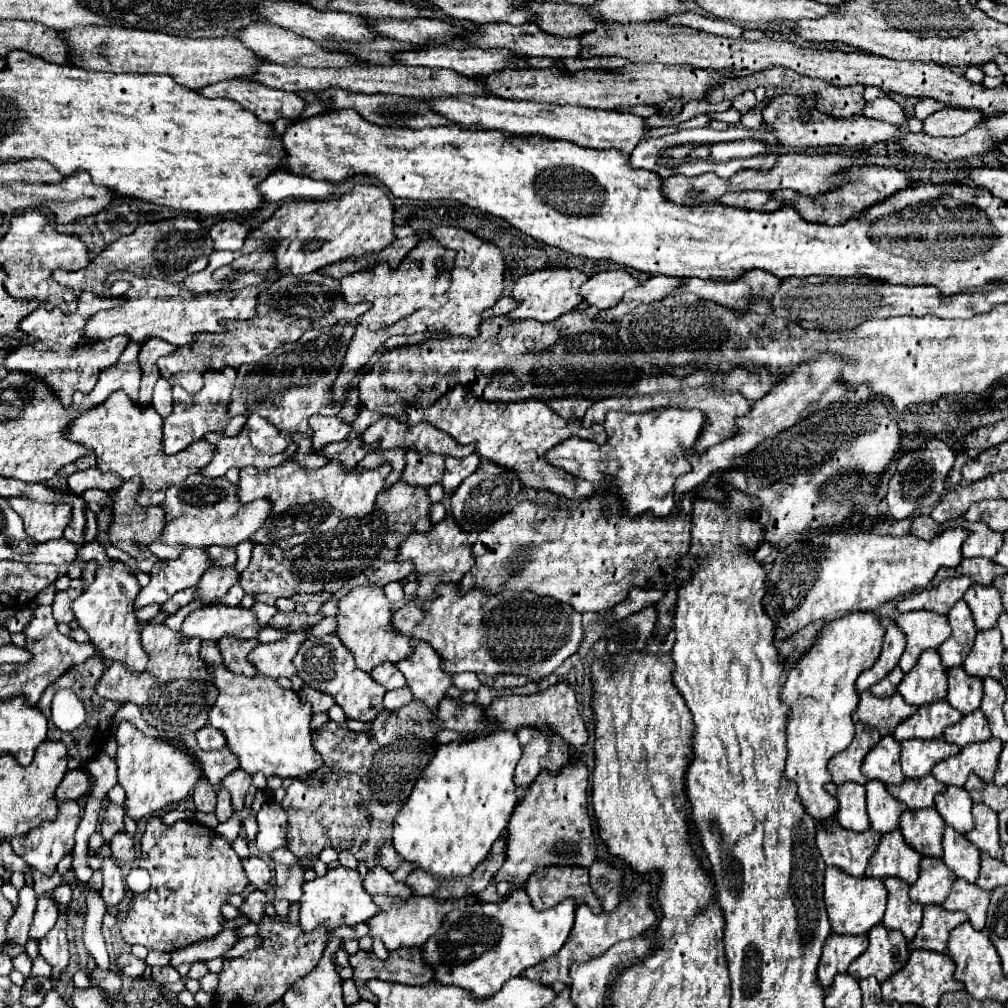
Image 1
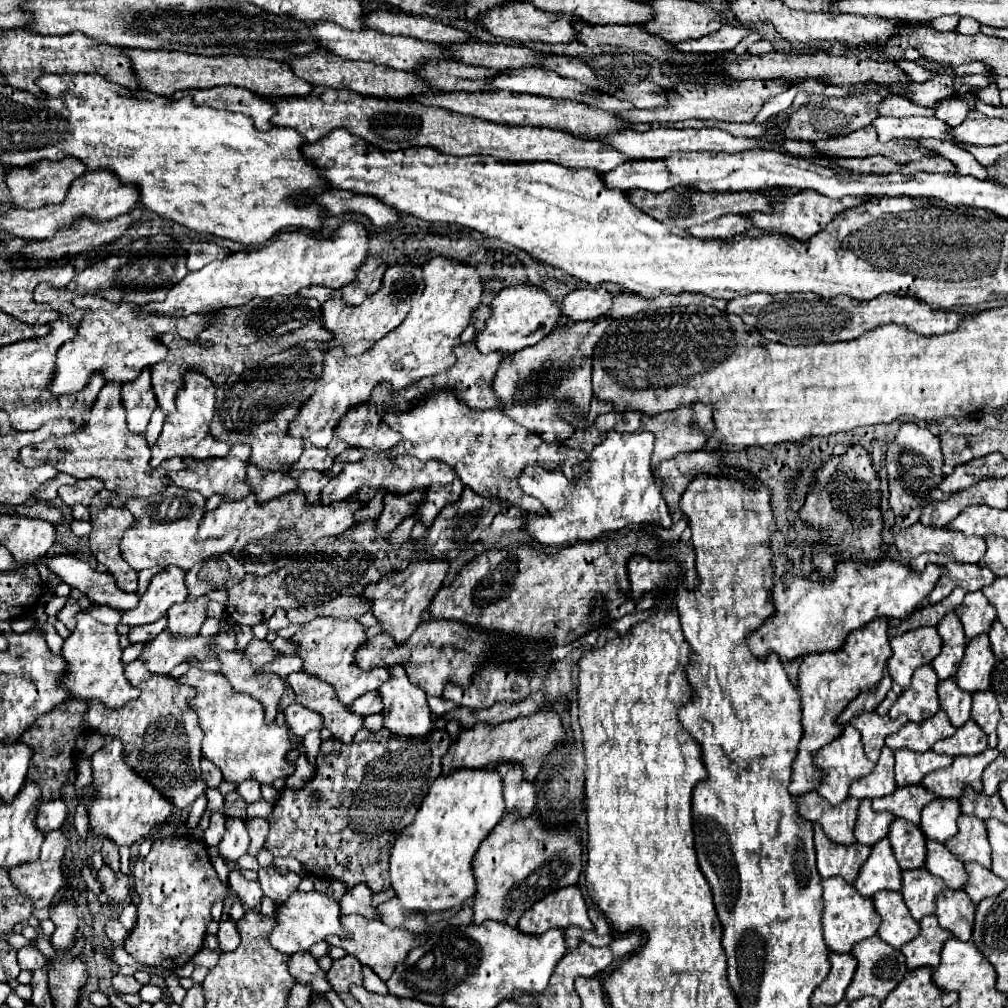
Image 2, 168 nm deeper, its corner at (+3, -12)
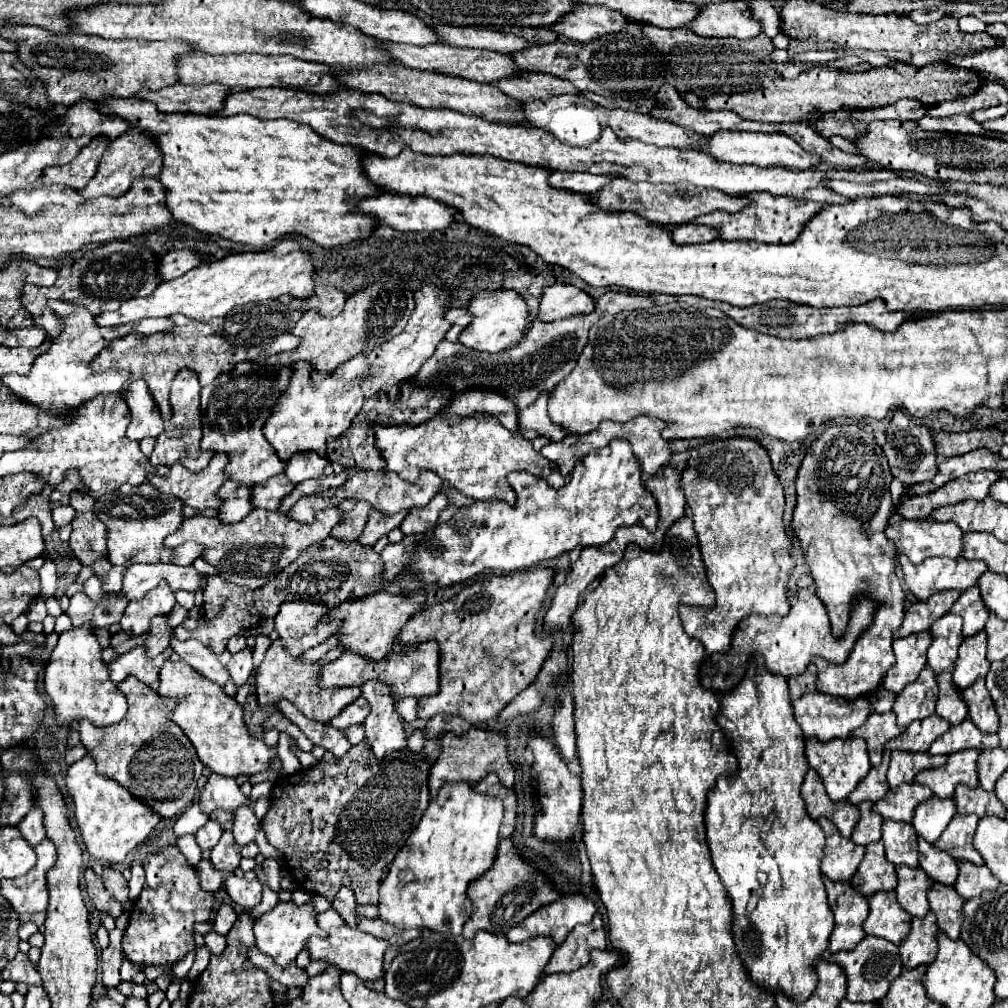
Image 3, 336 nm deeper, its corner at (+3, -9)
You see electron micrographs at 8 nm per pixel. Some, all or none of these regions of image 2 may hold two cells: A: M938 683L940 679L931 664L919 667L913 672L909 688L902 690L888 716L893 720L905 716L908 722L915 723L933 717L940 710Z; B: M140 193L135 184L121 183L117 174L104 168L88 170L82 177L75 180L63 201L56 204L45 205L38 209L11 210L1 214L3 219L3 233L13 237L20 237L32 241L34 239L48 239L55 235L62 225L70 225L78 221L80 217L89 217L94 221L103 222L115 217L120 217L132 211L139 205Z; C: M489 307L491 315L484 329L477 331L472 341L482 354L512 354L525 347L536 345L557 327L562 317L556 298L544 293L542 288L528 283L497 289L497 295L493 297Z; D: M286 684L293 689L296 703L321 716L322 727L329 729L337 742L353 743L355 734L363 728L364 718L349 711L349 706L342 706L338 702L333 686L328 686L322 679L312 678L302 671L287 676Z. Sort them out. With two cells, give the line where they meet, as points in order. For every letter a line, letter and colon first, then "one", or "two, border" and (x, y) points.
A: one
B: one
C: one
D: one

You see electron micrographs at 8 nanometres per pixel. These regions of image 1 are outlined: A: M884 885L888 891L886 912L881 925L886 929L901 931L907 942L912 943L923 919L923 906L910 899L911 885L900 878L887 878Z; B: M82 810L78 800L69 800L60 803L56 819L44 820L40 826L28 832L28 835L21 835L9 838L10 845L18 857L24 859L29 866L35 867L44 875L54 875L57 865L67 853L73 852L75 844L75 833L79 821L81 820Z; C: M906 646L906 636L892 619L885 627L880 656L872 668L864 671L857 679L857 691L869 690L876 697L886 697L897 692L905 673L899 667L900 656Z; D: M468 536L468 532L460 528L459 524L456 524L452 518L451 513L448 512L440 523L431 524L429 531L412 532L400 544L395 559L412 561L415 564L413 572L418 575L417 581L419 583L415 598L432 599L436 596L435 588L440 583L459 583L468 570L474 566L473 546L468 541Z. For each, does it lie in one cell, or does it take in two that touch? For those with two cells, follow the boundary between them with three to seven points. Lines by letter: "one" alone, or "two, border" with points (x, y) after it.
A: one
B: one
C: two, border (898, 666), (894, 666), (882, 678), (872, 684), (869, 689)
D: one

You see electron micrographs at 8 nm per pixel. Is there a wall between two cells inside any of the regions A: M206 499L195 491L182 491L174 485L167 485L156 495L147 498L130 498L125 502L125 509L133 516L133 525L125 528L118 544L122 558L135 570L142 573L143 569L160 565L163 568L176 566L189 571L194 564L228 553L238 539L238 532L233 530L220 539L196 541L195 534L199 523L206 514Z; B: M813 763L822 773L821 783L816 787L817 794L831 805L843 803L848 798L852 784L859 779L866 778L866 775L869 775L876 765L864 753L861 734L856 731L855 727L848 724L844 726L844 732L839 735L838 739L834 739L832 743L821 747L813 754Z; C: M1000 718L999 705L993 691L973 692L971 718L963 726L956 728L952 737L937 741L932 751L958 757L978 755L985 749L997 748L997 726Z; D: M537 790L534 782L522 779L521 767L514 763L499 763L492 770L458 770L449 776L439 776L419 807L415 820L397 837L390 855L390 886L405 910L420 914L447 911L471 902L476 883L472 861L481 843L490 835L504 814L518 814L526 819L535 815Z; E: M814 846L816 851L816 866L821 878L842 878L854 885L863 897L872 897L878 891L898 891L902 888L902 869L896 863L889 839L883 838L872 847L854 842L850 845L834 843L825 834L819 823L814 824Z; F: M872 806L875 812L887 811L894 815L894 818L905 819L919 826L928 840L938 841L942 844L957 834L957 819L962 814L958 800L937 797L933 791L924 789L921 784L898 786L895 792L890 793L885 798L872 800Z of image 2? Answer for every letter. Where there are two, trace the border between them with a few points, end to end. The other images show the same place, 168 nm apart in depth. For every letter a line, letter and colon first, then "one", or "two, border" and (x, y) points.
A: one
B: one
C: two, border (970, 719), (986, 735), (988, 747)
D: two, border (494, 769), (501, 779), (503, 804), (506, 813)
E: two, border (870, 848), (868, 856), (858, 870), (854, 884)
F: two, border (936, 796), (921, 810), (919, 825)

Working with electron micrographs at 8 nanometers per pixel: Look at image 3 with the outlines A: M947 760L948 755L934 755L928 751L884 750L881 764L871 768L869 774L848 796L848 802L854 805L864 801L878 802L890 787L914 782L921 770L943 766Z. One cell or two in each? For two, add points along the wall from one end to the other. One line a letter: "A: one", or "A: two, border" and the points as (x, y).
A: two, border (890, 752), (886, 772), (886, 780), (889, 787)

